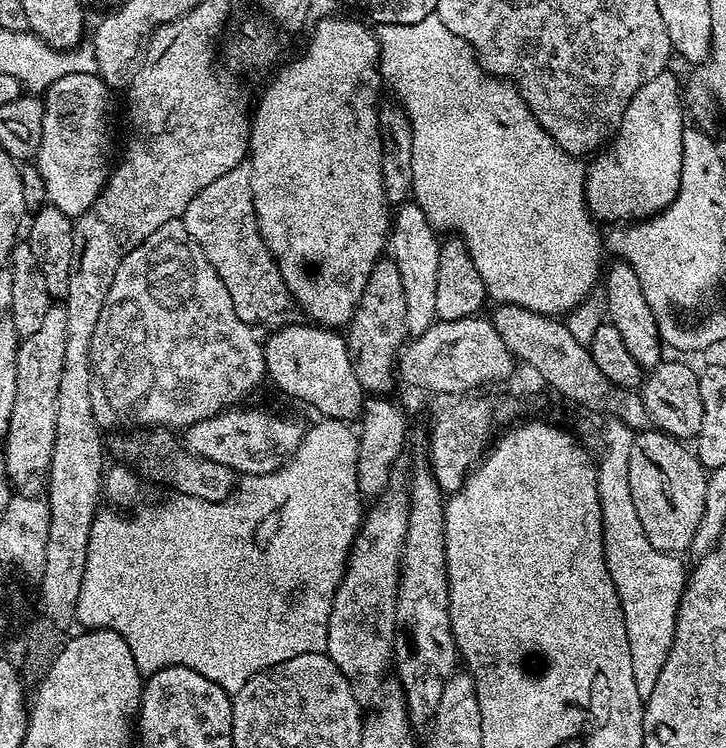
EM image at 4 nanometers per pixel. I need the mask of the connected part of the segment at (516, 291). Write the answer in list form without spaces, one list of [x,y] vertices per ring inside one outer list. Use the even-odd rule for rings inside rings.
[[[429,18],[422,22],[410,22],[399,26],[380,26],[375,29],[376,45],[380,48],[378,67],[386,88],[393,92],[395,99],[404,107],[412,123],[414,140],[414,202],[422,206],[426,218],[437,230],[456,228],[455,235],[464,241],[464,247],[471,252],[474,266],[480,268],[482,282],[486,285],[489,297],[496,302],[511,302],[523,308],[534,308],[544,316],[559,317],[574,308],[577,302],[585,299],[584,292],[592,286],[592,268],[598,264],[598,252],[602,250],[602,232],[594,225],[594,217],[586,210],[584,202],[585,165],[578,162],[577,157],[569,156],[566,150],[553,145],[550,134],[529,113],[526,102],[520,99],[511,83],[498,76],[482,74],[480,64],[473,57],[472,47],[464,43],[462,38],[454,34],[454,30],[446,30],[446,26],[438,18]]]

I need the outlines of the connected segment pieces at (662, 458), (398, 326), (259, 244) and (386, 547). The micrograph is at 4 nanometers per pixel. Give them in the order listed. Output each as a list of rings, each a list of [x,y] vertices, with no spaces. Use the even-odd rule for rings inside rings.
[[[659,430],[635,433],[630,445],[630,495],[646,538],[656,550],[684,554],[691,549],[706,506],[708,478],[709,473],[687,443]]]
[[[381,258],[374,266],[366,290],[362,290],[362,298],[358,298],[352,319],[346,325],[346,339],[353,373],[365,393],[374,396],[391,393],[391,388],[398,384],[396,361],[409,339],[406,294],[402,291],[402,278],[398,278],[398,266],[391,258]]]
[[[248,163],[234,166],[234,170],[226,170],[226,174],[222,174],[222,178],[214,178],[206,190],[194,194],[182,219],[190,238],[202,246],[202,254],[206,254],[210,266],[214,266],[214,274],[222,278],[222,286],[226,286],[230,302],[234,302],[234,314],[238,314],[242,322],[260,326],[263,320],[282,315],[288,304],[290,308],[293,298],[286,282],[282,282],[276,259],[270,254],[258,230]]]
[[[401,470],[393,471],[388,488],[375,497],[372,509],[367,509],[363,517],[359,532],[355,533],[352,551],[346,557],[344,577],[336,585],[334,602],[328,609],[328,633],[323,647],[326,655],[342,670],[342,674],[350,682],[356,700],[361,706],[372,706],[386,683],[384,671],[389,671],[394,660],[396,646],[396,599],[400,585],[400,559],[406,538],[408,525],[408,490],[409,473]]]

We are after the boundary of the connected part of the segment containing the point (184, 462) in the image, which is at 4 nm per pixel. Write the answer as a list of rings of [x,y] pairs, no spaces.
[[[132,430],[127,434],[116,434],[113,440],[110,440],[110,452],[116,455],[115,459],[120,462],[127,462],[134,466],[135,471],[141,477],[147,478],[149,476],[152,480],[161,480],[164,484],[169,484],[172,488],[177,488],[179,495],[184,498],[191,498],[194,500],[206,500],[208,502],[218,502],[225,500],[228,495],[234,490],[234,473],[232,469],[222,466],[218,462],[210,462],[203,460],[201,456],[193,456],[191,452],[185,450],[178,443],[171,431],[168,430]]]

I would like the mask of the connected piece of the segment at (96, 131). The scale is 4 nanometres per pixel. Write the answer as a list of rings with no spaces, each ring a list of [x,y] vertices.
[[[91,72],[90,74],[66,74],[66,78],[58,78],[58,82],[51,84],[47,92],[43,93],[44,113],[42,114],[42,142],[36,151],[34,163],[42,174],[42,182],[46,182],[48,204],[51,205],[51,207],[62,210],[62,214],[66,214],[67,216],[75,218],[82,215],[86,210],[90,210],[90,206],[94,206],[98,194],[108,181],[108,173],[110,171],[110,160],[108,164],[108,115],[112,112],[112,96],[114,96],[113,89],[109,88],[96,72]]]

